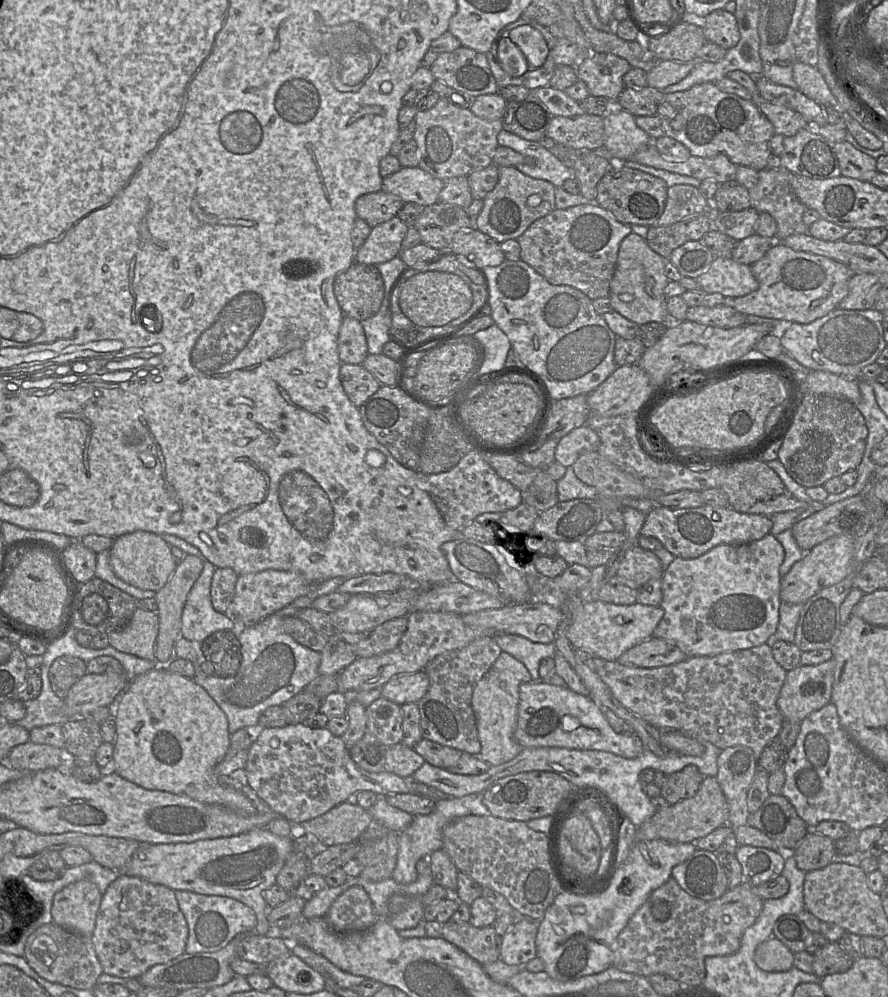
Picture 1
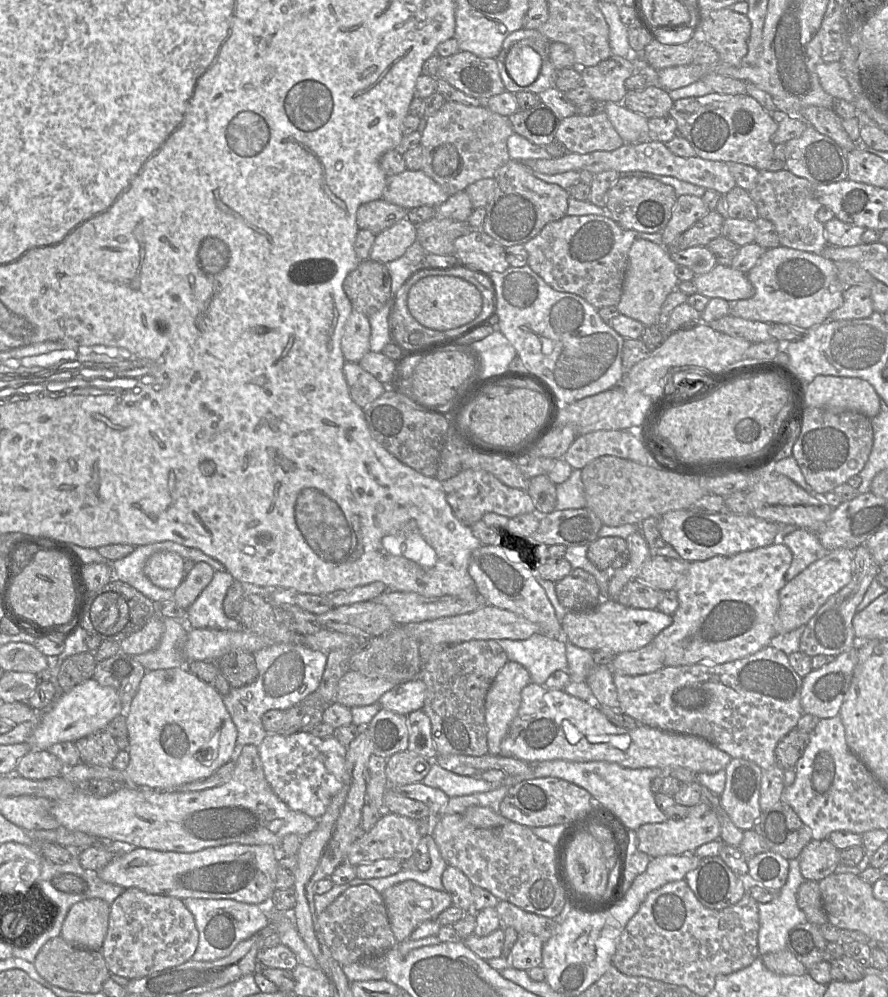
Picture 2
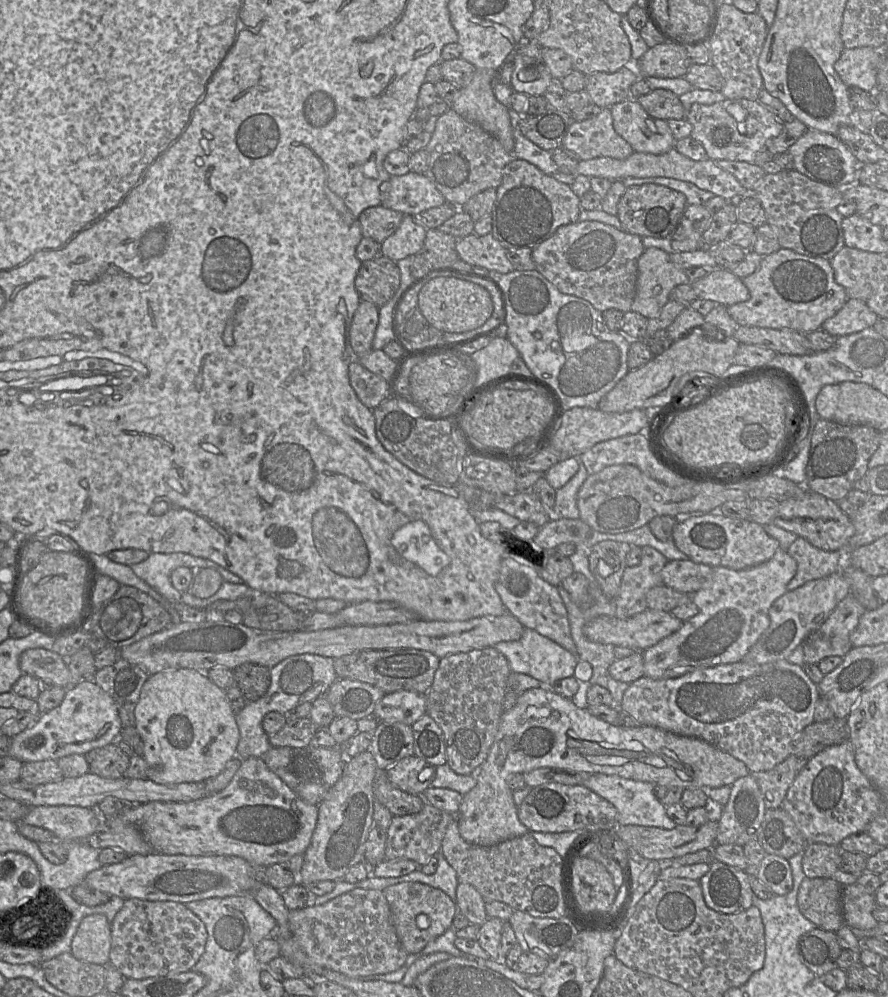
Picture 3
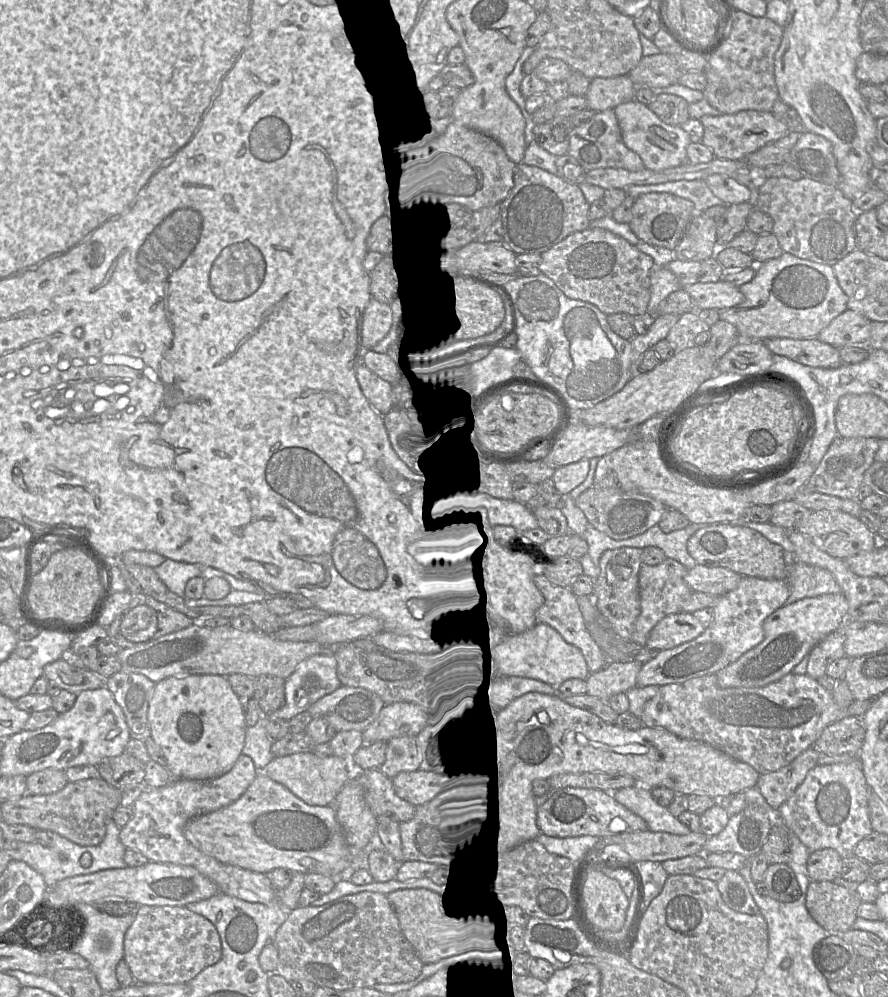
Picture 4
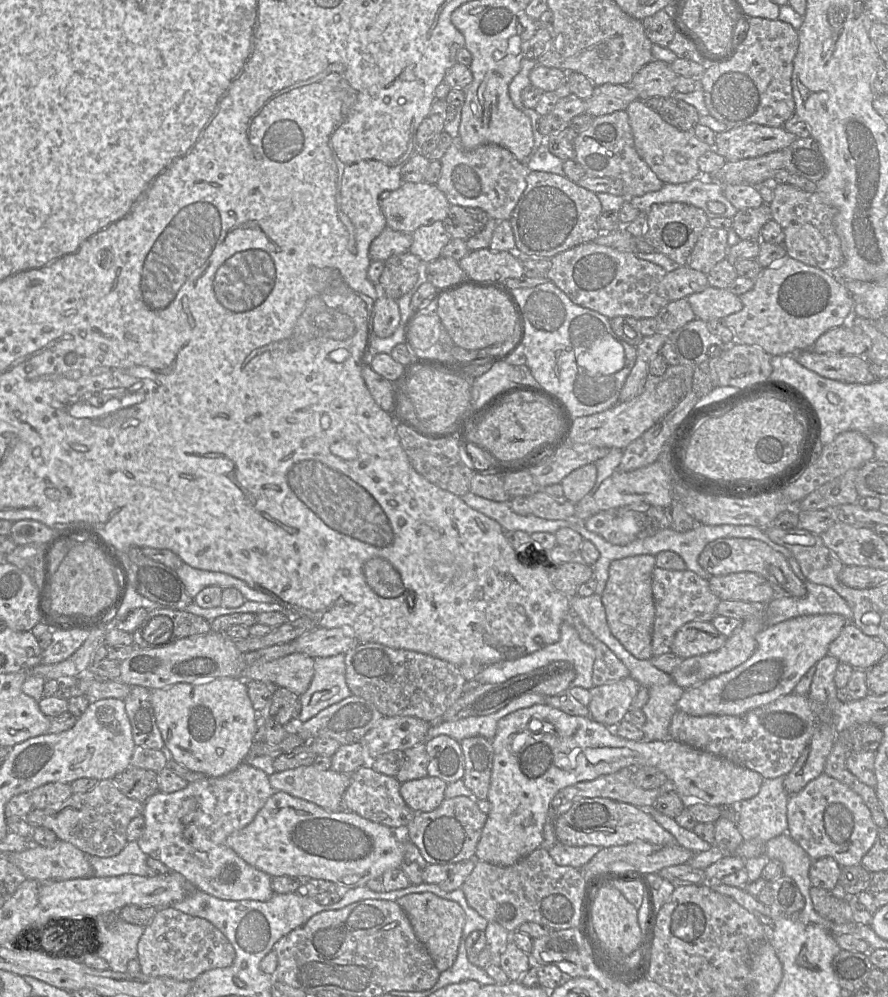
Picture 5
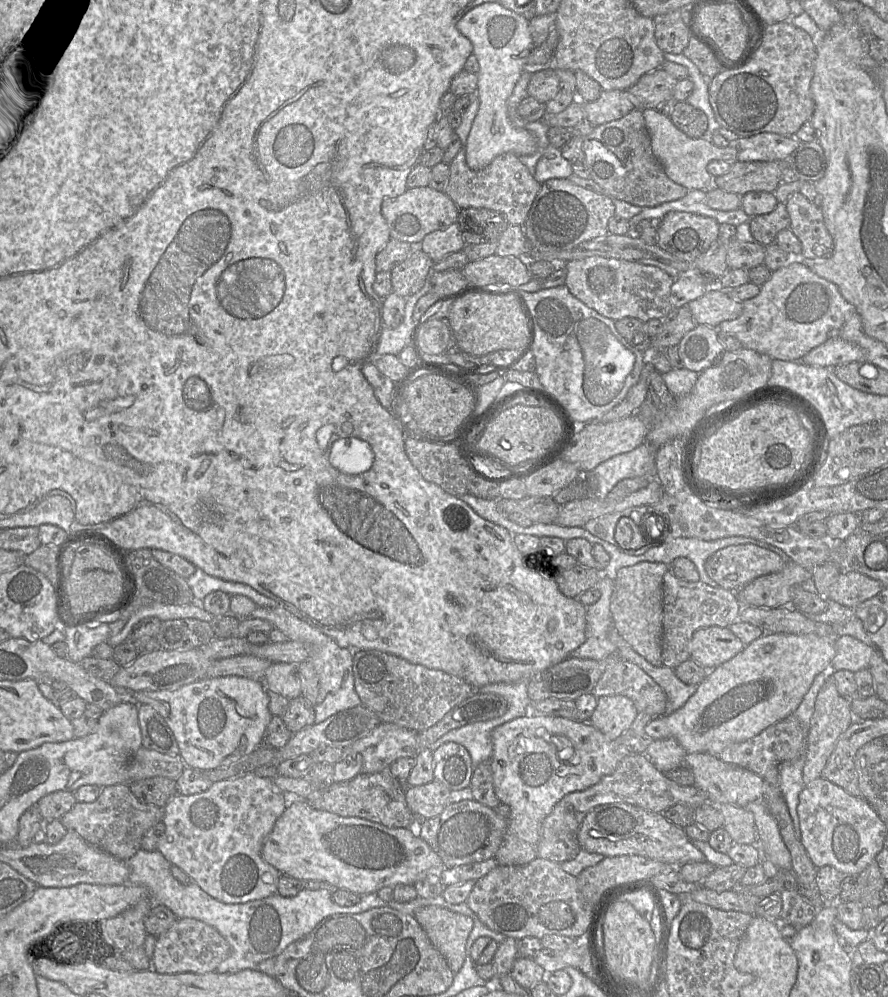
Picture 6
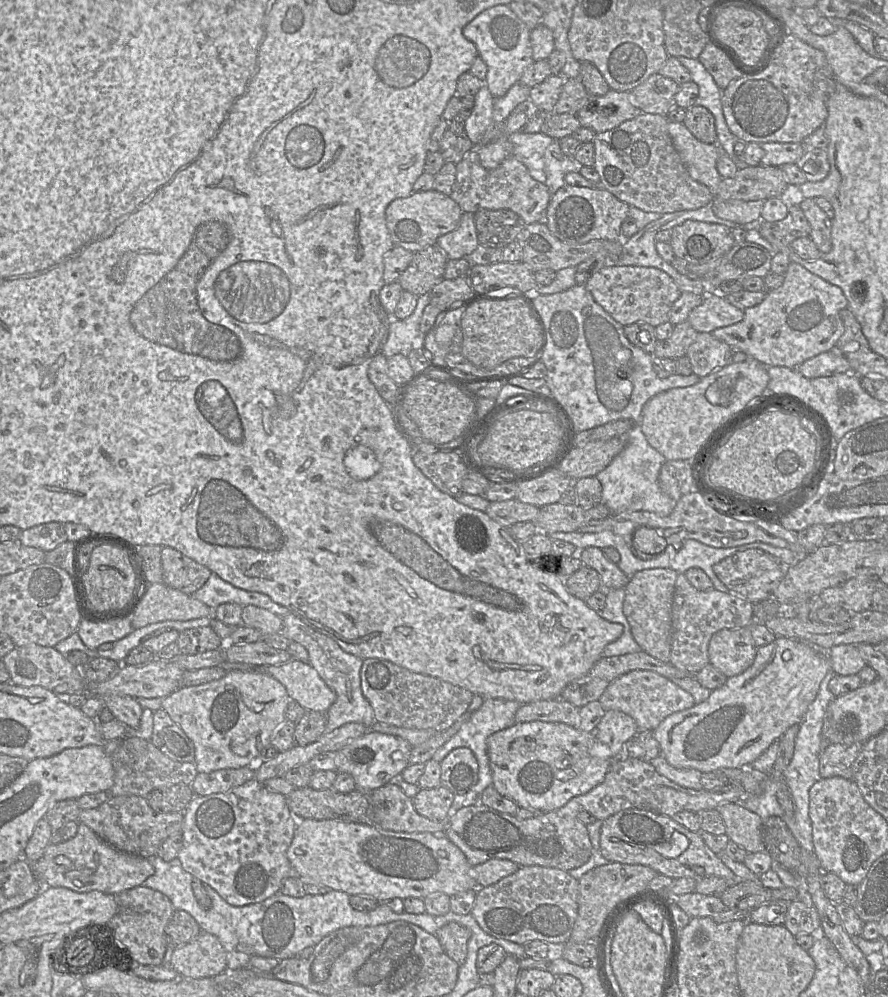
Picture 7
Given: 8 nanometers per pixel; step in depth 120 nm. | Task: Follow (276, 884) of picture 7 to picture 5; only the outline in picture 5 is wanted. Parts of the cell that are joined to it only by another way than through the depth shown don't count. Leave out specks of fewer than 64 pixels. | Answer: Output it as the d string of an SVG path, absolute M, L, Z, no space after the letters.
M247 761L242 762L236 769L231 772L212 778L203 778L200 780L189 782L188 785L179 791L173 793L163 793L158 791L154 795L148 798L144 803L143 816L145 818L145 828L138 839L138 845L141 850L148 856L153 857L163 862L171 871L178 872L183 875L195 888L208 893L214 897L223 900L256 900L256 901L268 901L273 895L274 890L272 888L272 877L262 872L253 866L245 862L240 856L238 856L233 849L227 845L227 838L234 832L243 829L250 824L260 809L265 805L267 800L275 793L275 789L271 786L269 776L261 769L255 768Z

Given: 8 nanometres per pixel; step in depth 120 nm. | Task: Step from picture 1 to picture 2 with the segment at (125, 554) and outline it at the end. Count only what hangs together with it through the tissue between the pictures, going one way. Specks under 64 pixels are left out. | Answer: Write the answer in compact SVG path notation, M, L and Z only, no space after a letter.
M156 552L147 560L144 573L157 587L175 590L184 580L184 559L176 552Z

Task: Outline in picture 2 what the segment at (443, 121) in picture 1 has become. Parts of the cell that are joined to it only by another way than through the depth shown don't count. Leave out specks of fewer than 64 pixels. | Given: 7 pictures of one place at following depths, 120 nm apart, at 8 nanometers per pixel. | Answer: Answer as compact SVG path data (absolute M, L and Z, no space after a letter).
M445 101L433 115L426 117L421 131L423 150L422 171L437 182L450 196L465 190L470 184L484 178L495 178L497 171L510 160L507 140L514 132L507 116L489 110L484 104L472 106Z

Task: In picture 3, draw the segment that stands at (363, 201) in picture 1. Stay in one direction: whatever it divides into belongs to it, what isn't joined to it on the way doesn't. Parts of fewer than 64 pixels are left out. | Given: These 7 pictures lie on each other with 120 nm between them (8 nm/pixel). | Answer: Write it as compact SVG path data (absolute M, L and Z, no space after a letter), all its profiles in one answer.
M383 205L366 208L360 214L362 235L381 244L398 229L403 217L401 212Z

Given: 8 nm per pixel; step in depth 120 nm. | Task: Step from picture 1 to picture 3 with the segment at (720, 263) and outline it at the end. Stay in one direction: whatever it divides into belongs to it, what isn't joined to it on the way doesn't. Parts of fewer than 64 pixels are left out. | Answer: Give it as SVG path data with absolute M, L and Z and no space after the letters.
M714 268L706 276L691 283L698 297L731 306L747 301L750 293L742 279L729 269Z

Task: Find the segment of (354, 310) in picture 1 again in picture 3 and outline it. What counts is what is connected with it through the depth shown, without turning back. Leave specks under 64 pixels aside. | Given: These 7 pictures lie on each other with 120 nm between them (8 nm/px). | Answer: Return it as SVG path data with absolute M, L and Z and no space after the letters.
M381 254L363 261L355 278L355 288L361 300L378 308L386 305L400 286L397 263Z

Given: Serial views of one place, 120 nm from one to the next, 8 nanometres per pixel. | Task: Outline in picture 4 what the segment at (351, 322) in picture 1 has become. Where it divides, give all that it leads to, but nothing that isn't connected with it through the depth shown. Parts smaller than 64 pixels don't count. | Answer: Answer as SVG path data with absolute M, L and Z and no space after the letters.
M371 298L364 311L362 327L363 349L375 346L390 325L389 304Z

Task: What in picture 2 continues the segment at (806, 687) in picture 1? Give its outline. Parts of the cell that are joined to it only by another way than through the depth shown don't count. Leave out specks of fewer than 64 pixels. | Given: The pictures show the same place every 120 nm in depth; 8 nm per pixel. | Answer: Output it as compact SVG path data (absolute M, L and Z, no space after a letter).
M855 647L835 656L833 662L803 677L801 707L805 714L823 718L839 715L850 687L858 656Z

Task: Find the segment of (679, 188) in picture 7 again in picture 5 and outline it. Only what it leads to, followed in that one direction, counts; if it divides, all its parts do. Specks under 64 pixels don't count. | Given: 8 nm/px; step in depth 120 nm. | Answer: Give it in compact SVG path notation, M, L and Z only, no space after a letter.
M625 110L594 117L591 125L574 140L575 159L591 177L608 177L623 183L623 197L642 196L660 190L664 183L635 149L629 117Z

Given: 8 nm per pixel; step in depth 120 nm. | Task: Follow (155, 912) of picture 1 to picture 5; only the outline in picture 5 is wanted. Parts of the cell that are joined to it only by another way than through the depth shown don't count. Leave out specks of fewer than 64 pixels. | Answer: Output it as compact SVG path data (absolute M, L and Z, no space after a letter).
M159 908L153 921L144 928L137 947L141 973L154 977L170 977L180 981L194 981L202 973L229 967L235 950L226 936L208 920L173 908Z

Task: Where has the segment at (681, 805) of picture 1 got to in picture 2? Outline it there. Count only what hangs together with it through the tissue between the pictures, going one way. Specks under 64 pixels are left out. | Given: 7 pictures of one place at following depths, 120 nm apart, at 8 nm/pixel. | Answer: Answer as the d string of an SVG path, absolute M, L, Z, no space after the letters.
M701 801L699 804L690 807L690 812L686 818L644 824L636 830L636 834L639 850L651 858L664 855L682 855L693 853L701 845L720 839L720 822L710 806Z

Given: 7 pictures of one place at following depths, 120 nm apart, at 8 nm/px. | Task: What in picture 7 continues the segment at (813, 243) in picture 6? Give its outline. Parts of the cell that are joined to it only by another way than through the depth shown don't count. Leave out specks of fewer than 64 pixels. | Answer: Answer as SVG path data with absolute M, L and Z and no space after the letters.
M804 198L798 206L803 211L811 227L809 237L822 255L827 254L832 249L832 220L815 203L813 198Z

